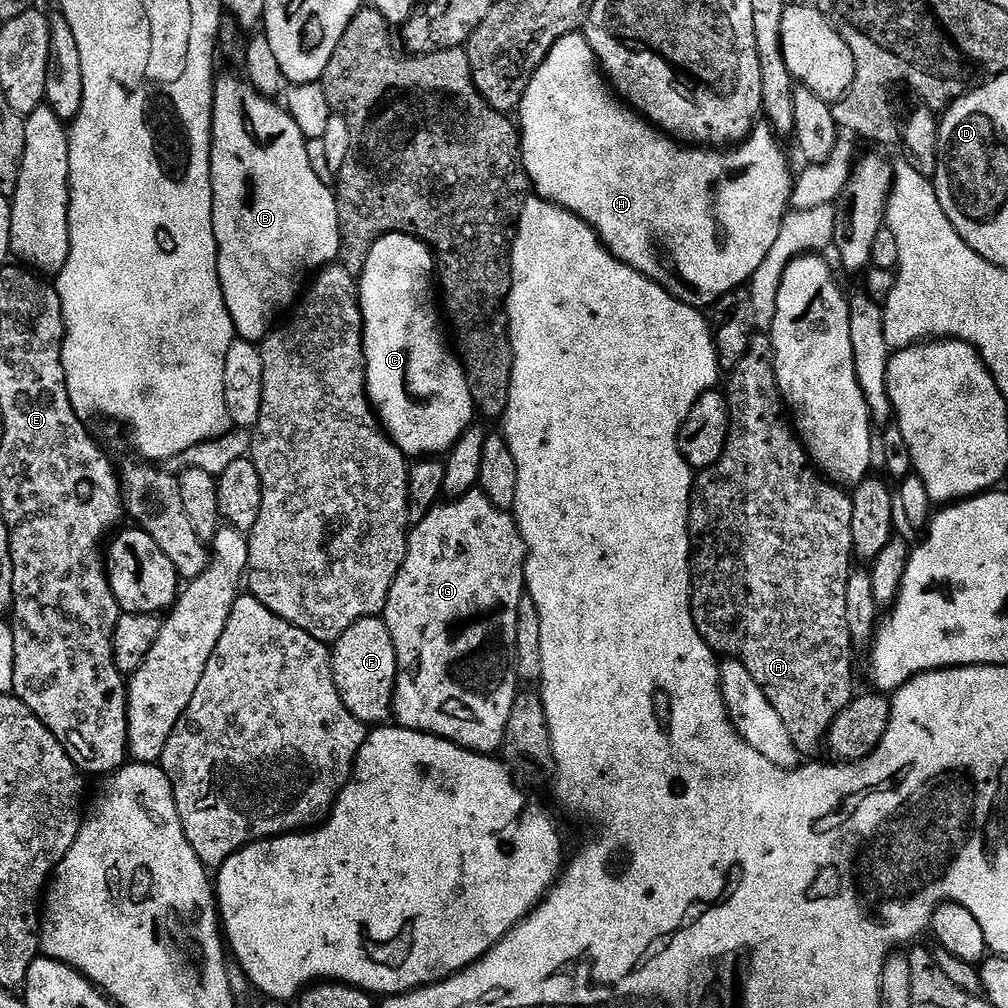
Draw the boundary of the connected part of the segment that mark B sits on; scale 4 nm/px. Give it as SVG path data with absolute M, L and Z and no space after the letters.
M224 76L221 80L219 77L214 84L216 97L212 99L212 209L214 238L218 246L218 278L222 286L222 298L226 302L226 310L230 310L230 318L236 327L237 337L242 340L263 342L270 329L277 323L276 315L284 311L287 313L297 303L306 284L303 276L307 272L312 274L321 268L327 268L339 257L340 223L336 193L325 181L320 180L318 174L314 174L314 169L310 167L310 154L306 154L306 141L302 130L298 130L298 122L294 122L294 118L290 118L290 114L281 105L279 108L275 99L261 96L247 79L236 76Z

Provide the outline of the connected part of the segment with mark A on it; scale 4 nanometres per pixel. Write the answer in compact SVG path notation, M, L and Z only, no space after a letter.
M757 334L752 337L748 353L742 358L742 362L738 362L735 368L731 369L728 380L728 388L726 387L726 395L728 397L728 445L722 454L722 458L718 458L718 462L714 462L714 466L703 469L695 477L692 486L692 501L690 502L690 510L692 513L688 515L688 536L692 540L692 559L690 561L693 577L692 577L692 617L694 618L694 626L698 630L698 634L702 634L702 638L716 653L717 657L727 658L729 660L740 660L742 666L746 666L746 670L750 670L750 675L754 677L754 682L758 682L758 686L762 686L762 694L766 694L766 698L770 698L770 706L774 706L774 710L778 710L779 716L782 717L782 723L786 726L786 730L790 730L790 738L794 738L794 746L800 752L801 757L812 758L816 751L823 749L826 744L826 737L831 728L831 724L838 714L844 710L854 697L852 691L852 656L854 657L854 649L852 646L852 635L850 634L850 626L846 622L846 586L848 578L854 571L854 557L852 551L851 540L851 512L852 512L852 497L843 487L837 486L831 480L825 478L814 467L811 460L808 458L807 452L804 451L804 445L800 442L800 437L794 431L793 421L790 419L789 413L786 411L786 405L783 396L780 394L780 387L776 381L776 355L774 354L774 346L772 345L771 335Z

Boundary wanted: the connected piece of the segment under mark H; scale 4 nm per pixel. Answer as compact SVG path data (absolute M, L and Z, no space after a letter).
M571 32L548 51L548 56L542 62L542 66L538 66L534 78L530 78L530 86L526 86L526 94L518 109L519 116L518 127L520 146L524 149L524 168L528 171L528 178L535 195L585 220L588 225L596 229L608 253L614 258L638 270L654 283L661 284L670 295L690 305L691 308L707 309L715 305L717 299L727 292L745 287L758 270L758 266L762 266L762 258L770 254L770 246L774 246L775 240L778 239L778 230L782 230L784 217L790 211L794 172L788 169L788 156L780 145L781 137L774 131L771 123L757 123L744 143L729 147L727 150L703 146L681 146L671 136L641 118L629 105L613 95L602 75L600 65L596 62L594 50L590 50L588 39L580 32Z

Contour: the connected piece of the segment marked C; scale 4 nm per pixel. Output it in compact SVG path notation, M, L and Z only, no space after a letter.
M391 232L390 234L380 236L376 239L376 241L374 242L374 246L370 250L370 258L366 258L366 266L364 267L364 273L362 273L362 275L358 278L358 287L360 290L360 309L362 310L362 318L364 319L364 365L366 366L368 398L369 400L371 400L372 407L384 431L387 432L388 437L391 438L394 441L394 443L396 443L396 445L402 449L405 456L409 458L436 458L439 457L441 454L447 454L448 451L456 445L456 443L458 442L458 438L466 431L466 429L472 427L474 423L474 417L477 415L476 407L474 406L474 402L472 401L472 395L470 394L470 386L468 385L468 379L466 378L466 374L464 373L464 365L461 364L459 355L457 355L457 353L453 351L453 349L450 347L449 341L448 344L446 341L444 341L444 332L442 329L440 329L440 320L442 324L442 316L441 313L438 311L438 292L437 289L434 287L434 281L437 279L437 276L438 273L436 270L436 257L432 249L429 248L428 245L424 244L416 236L408 236L404 232Z

